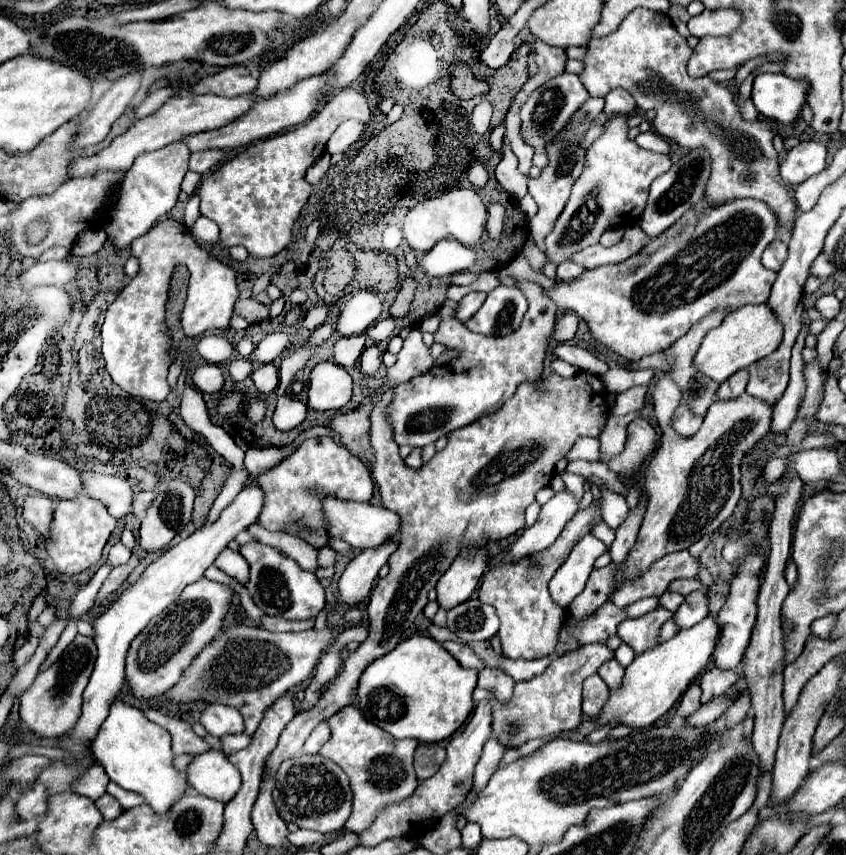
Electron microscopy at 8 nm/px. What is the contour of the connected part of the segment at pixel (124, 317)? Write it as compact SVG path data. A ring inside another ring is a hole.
M163 220L147 232L147 236L141 236L139 240L133 240L131 244L131 254L139 258L139 274L119 292L113 304L109 304L105 312L105 322L103 322L103 358L107 364L107 372L111 374L113 382L119 384L127 394L137 396L137 398L147 398L161 402L169 396L171 388L167 384L167 370L171 366L171 344L169 344L169 334L165 326L165 302L167 302L167 290L169 290L169 280L173 274L173 268L177 264L185 264L191 274L191 284L185 300L185 308L181 314L183 330L185 336L199 336L205 330L215 330L215 328L227 328L229 318L233 312L233 304L239 298L237 282L235 282L235 272L231 272L229 266L221 264L219 260L211 258L189 234L187 226L181 222L173 220Z

